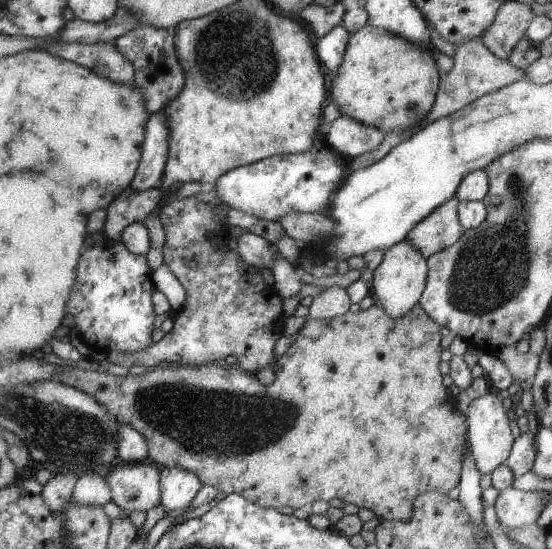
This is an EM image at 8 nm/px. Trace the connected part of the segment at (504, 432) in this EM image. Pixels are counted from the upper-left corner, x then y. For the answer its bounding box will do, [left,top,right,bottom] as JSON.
[463,391,513,475]

